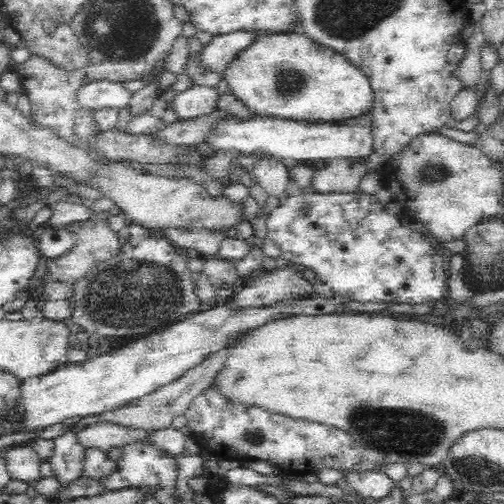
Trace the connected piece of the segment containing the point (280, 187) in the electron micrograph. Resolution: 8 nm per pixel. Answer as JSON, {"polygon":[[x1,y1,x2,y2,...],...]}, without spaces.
{"polygon":[[259,159,254,164,252,181,260,184,270,196,279,197,286,192,291,170,282,164,281,159]]}

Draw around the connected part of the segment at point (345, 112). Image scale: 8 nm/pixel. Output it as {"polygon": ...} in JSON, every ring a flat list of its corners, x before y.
{"polygon":[[303,32,269,33,254,40,224,70,231,93,253,114,306,123,347,124,371,112,374,92,365,72]]}

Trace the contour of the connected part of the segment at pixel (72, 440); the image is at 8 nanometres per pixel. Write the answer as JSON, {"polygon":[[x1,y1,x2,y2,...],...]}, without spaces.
{"polygon":[[66,430,64,434,56,436,53,443,54,450,48,461,60,485,71,483,82,477,81,466,86,448,80,444,76,434,72,430]]}

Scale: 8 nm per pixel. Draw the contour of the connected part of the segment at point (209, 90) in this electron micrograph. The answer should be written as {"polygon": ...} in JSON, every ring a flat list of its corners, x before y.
{"polygon":[[193,85,174,96,171,104,178,120,185,121,217,111,218,100,217,86]]}

